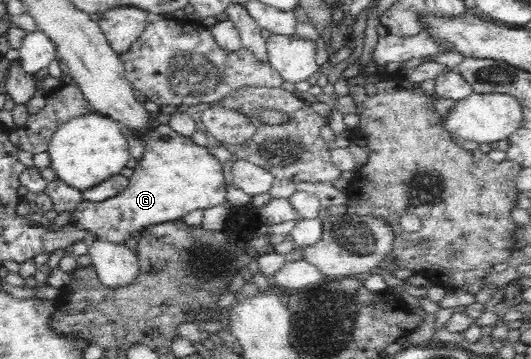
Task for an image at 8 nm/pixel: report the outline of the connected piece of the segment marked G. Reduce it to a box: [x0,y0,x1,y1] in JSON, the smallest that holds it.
[68,124,228,246]

